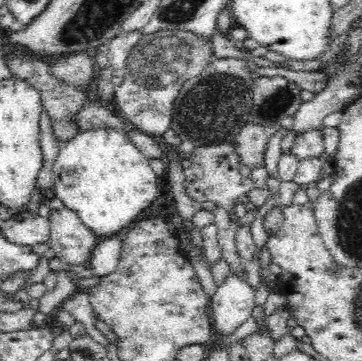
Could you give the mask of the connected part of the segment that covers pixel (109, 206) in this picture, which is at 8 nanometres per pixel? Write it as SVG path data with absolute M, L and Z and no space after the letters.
M109 125L88 128L61 143L52 175L55 197L78 212L82 223L100 239L118 237L122 230L141 219L159 197L159 177L150 168L149 159L124 133Z

